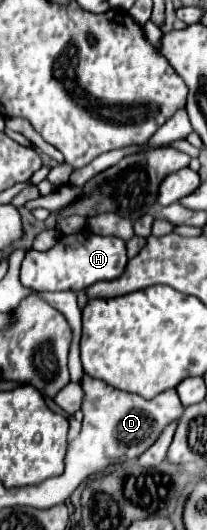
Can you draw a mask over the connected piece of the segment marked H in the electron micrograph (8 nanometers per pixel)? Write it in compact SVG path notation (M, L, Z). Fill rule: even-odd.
M78 231L74 235L60 235L56 245L48 251L30 249L20 265L20 283L32 291L82 291L98 281L110 281L124 273L128 263L126 243L114 235L96 235L92 231Z

